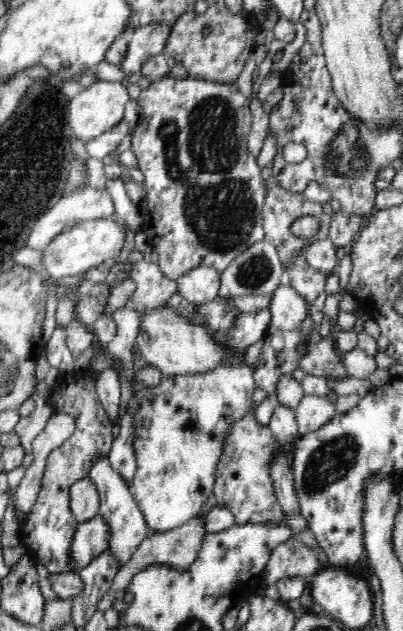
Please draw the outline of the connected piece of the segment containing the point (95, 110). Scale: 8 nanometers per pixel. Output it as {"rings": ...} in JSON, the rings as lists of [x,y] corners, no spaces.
{"rings":[[[97,80],[88,88],[69,100],[69,121],[73,133],[84,144],[92,138],[104,134],[106,130],[114,128],[124,116],[124,108],[129,100],[128,91],[121,82]]]}

